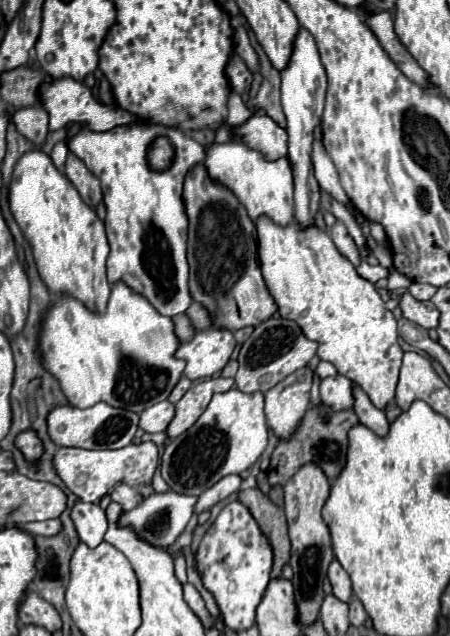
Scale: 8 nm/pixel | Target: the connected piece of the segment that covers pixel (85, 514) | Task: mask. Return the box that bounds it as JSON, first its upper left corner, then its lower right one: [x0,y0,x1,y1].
[71,498,107,548]

